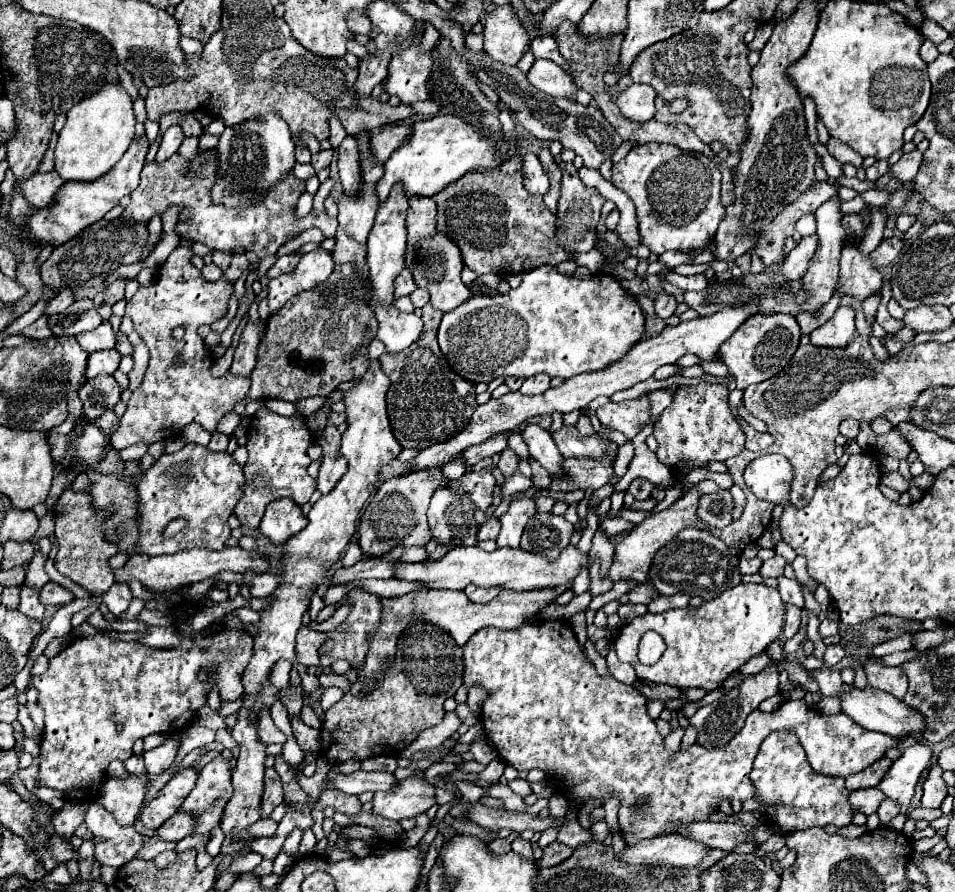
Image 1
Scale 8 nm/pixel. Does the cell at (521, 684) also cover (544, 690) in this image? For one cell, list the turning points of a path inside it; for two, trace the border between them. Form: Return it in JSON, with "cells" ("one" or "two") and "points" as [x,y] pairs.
{"cells":"one","points":[[532,687]]}

